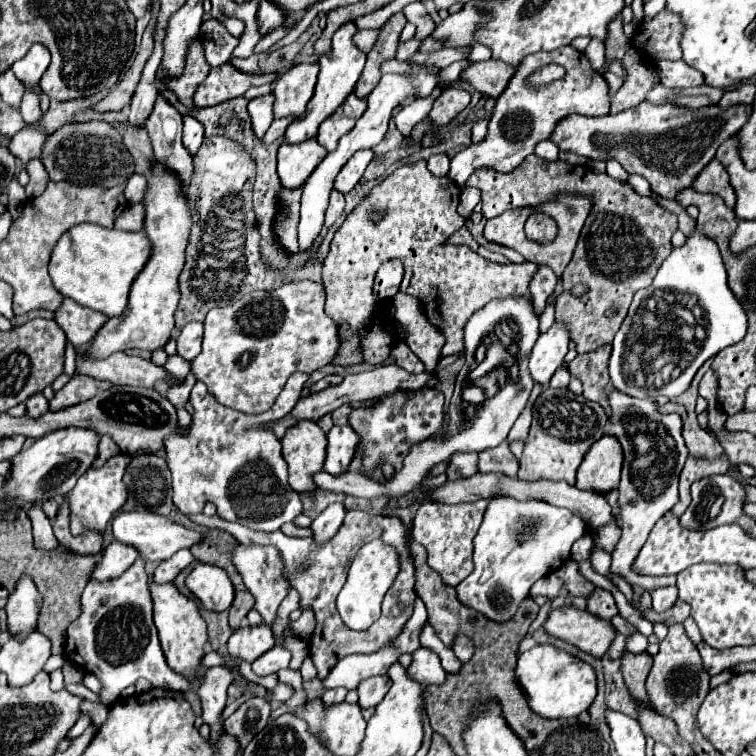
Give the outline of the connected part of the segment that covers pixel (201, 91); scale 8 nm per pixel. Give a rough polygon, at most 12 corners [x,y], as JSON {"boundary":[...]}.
{"boundary":[[231,62],[211,68],[195,90],[195,106],[215,106],[279,74],[239,72]]}

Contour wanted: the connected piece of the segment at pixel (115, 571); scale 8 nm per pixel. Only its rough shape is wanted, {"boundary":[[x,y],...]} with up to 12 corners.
{"boundary":[[111,542],[91,580],[121,576],[139,556],[127,544]]}

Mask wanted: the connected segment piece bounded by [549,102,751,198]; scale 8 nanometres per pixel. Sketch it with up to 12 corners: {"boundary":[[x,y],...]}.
{"boundary":[[643,102],[549,140],[675,198],[751,106]]}

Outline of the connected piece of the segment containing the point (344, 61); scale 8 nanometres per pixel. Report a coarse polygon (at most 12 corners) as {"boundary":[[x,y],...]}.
{"boundary":[[353,22],[333,34],[333,50],[319,58],[315,94],[285,142],[317,136],[353,92],[365,54],[353,44]]}

